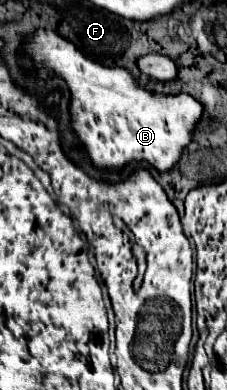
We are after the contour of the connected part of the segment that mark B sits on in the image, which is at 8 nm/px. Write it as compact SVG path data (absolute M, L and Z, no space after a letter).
M36 30L34 34L30 34L28 40L22 44L22 52L28 52L34 58L40 78L58 76L68 84L70 94L72 94L72 104L70 104L72 128L74 128L74 134L78 136L78 140L84 142L96 168L120 170L126 162L144 158L156 170L164 172L164 170L170 170L180 160L180 154L182 154L184 146L190 142L192 130L204 110L198 100L194 100L188 94L178 94L178 96L152 94L152 92L140 88L128 70L106 68L106 66L86 58L80 50L76 50L76 46L72 46L72 42L68 42L66 38L62 38L60 34L56 34L52 30Z

